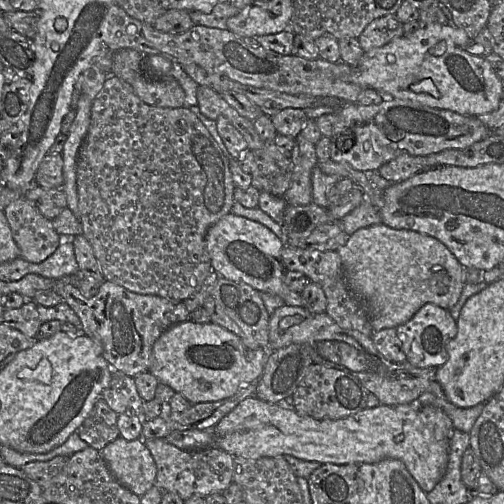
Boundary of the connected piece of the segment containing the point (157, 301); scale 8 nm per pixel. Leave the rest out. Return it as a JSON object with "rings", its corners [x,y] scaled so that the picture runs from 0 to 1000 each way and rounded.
{"rings":[[[218,558],[202,562],[185,591],[167,589],[153,569],[129,562],[113,562],[103,577],[151,621],[169,665],[194,677],[210,716],[260,748],[296,738],[302,724],[304,685],[325,657],[349,643],[379,635],[379,621],[361,597],[272,583]]]}

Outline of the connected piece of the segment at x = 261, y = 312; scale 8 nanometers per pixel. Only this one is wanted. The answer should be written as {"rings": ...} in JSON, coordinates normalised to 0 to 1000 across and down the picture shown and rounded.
{"rings":[[[437,548],[431,562],[415,577],[403,607],[417,627],[417,639],[470,665],[482,683],[498,692],[534,692],[534,633],[518,579],[498,567],[466,560]]]}

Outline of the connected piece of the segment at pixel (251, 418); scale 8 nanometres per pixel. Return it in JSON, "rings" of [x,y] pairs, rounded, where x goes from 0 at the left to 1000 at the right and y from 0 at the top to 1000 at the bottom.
{"rings":[[[508,786],[478,796],[429,841],[423,859],[429,865],[429,885],[464,907],[482,905],[510,911],[577,903],[599,913],[669,923],[714,923],[746,919],[762,911],[788,911],[804,921],[833,968],[845,978],[853,976],[883,942],[893,879],[865,871],[855,843],[845,835],[845,827],[827,802],[754,802],[742,810],[724,810],[685,829],[631,833],[595,823],[583,812],[558,808],[550,800],[516,794]]]}

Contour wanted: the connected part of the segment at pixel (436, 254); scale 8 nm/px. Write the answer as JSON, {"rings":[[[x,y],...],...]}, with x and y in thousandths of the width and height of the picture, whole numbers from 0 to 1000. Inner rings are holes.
{"rings":[[[758,442],[726,452],[716,452],[694,466],[687,484],[669,494],[669,500],[677,512],[687,562],[694,577],[714,595],[720,609],[728,617],[740,659],[766,651],[788,651],[790,647],[813,635],[839,605],[849,601],[857,601],[891,615],[907,601],[923,567],[923,532],[911,522],[911,518],[891,498],[891,494],[865,472],[823,458],[782,454]]]}

